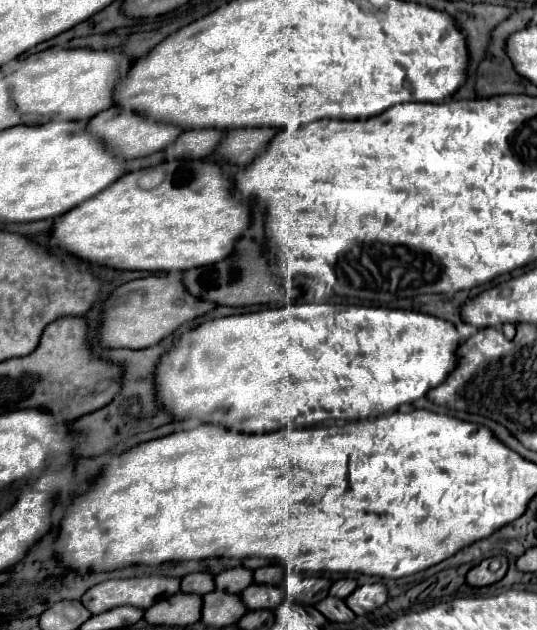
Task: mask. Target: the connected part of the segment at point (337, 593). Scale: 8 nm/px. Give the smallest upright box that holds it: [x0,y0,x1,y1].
[330,577,358,599]

